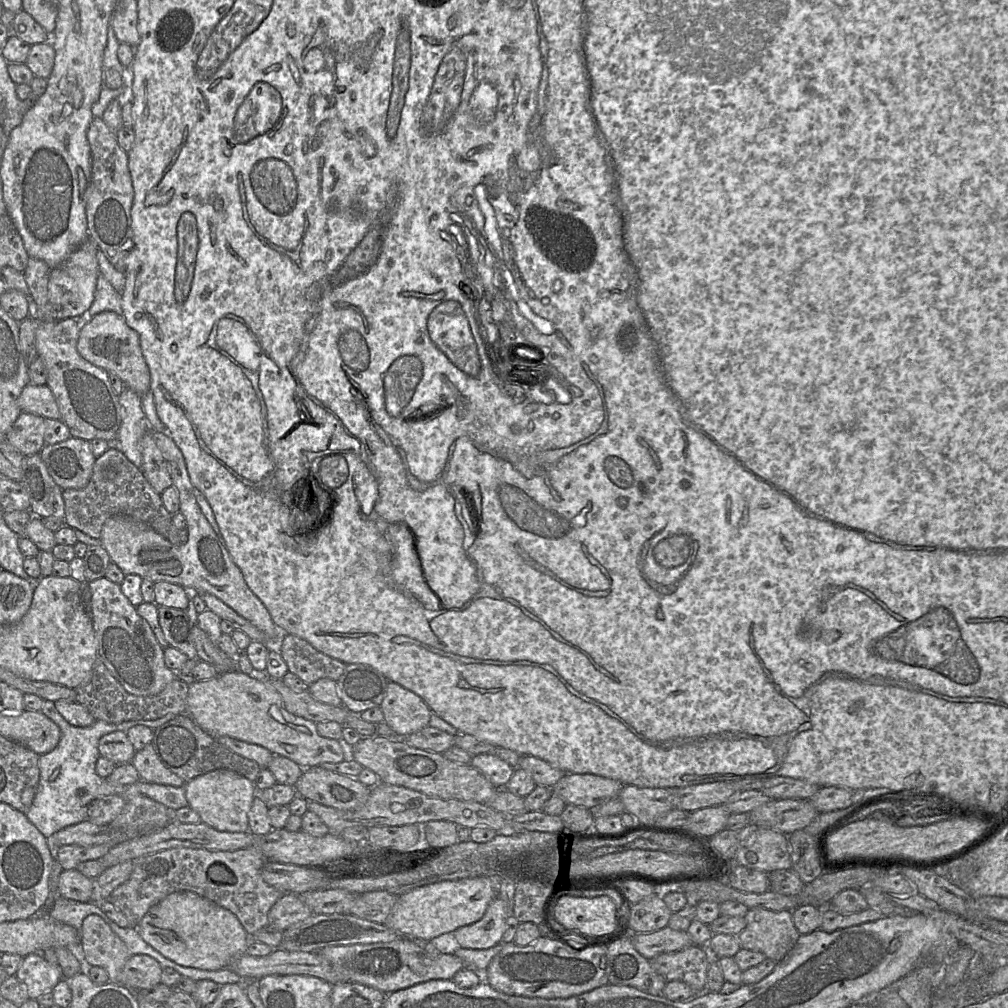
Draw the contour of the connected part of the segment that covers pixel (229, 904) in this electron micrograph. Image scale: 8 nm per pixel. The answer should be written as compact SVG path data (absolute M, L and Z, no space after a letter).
M178 847L129 861L134 862L131 875L108 898L126 916L129 928L137 928L146 912L169 894L190 891L231 911L253 935L268 925L269 910L284 894L263 880L262 868L268 860L257 847L235 851Z

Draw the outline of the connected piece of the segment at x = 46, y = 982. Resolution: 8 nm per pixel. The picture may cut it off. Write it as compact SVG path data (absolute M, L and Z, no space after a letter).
M37 953L23 957L15 975L26 985L30 999L36 999L45 992L53 990L63 978L59 965L47 962Z

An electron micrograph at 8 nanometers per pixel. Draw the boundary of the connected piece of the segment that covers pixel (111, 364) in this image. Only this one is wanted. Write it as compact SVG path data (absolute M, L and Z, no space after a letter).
M103 311L81 328L77 341L79 354L91 364L116 374L141 397L150 390L151 374L146 362L140 339L135 330L128 326L121 314Z

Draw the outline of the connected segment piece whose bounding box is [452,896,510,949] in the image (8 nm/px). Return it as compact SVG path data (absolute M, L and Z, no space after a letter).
M497 896L480 920L460 927L452 934L462 948L488 949L502 942L509 915L507 904Z

